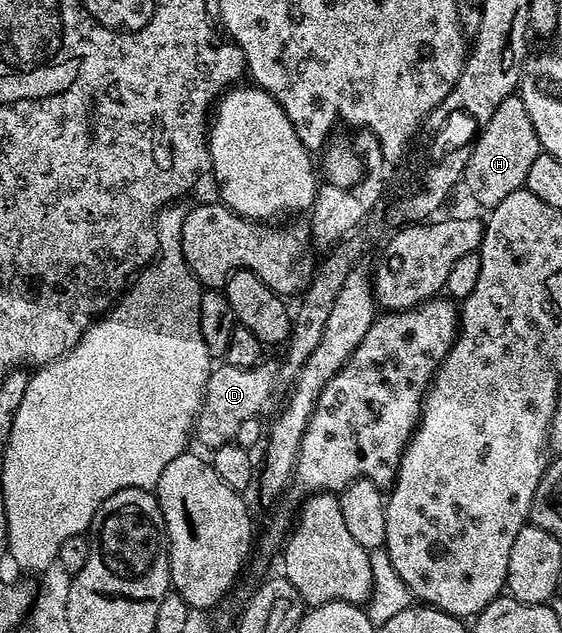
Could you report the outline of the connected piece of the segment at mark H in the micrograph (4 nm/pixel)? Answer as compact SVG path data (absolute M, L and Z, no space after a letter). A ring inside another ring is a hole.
M512 94L503 98L499 106L495 107L495 112L489 121L480 125L476 139L472 142L471 158L467 161L465 175L463 177L463 187L473 195L473 200L477 204L482 204L485 210L491 210L507 198L507 194L515 194L515 190L524 188L527 178L527 169L531 167L531 162L541 152L541 143L535 134L535 126L531 126L531 114L527 114L527 106L523 106L523 98L519 94Z

